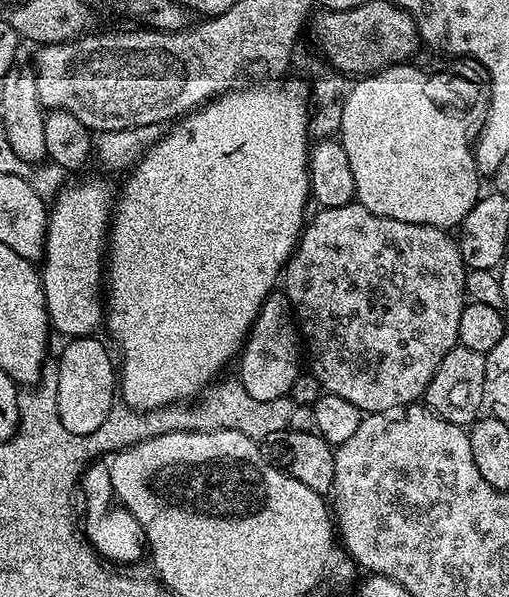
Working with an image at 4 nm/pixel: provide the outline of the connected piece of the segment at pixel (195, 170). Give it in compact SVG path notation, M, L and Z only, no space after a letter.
M287 82L287 83L285 83L285 84L284 84L284 86L271 86L271 85L275 85L275 84L251 84L251 85L255 85L255 86L247 86L247 87L245 87L245 88L244 88L244 90L239 90L239 89L240 89L240 88L232 88L232 89L230 89L230 90L228 90L228 91L226 91L226 92L224 92L224 93L222 93L222 94L220 94L220 95L218 95L218 96L215 96L215 97L213 97L213 98L211 98L211 99L210 99L210 100L208 100L208 101L206 101L206 102L204 102L204 103L203 103L203 105L202 105L202 106L200 106L200 107L198 107L198 108L196 108L196 109L194 109L194 110L192 110L192 111L190 111L190 112L188 112L188 113L186 113L186 114L184 114L184 115L183 115L183 117L182 117L182 118L180 118L180 119L178 119L178 121L176 121L176 122L175 122L175 123L174 123L174 125L172 125L172 126L171 126L171 127L170 127L170 129L171 129L171 128L172 128L172 130L170 130L170 129L168 129L168 130L167 130L167 131L166 131L166 133L164 133L164 135L163 135L163 138L162 138L162 139L161 139L161 140L157 140L157 141L156 141L156 142L154 142L154 144L152 144L152 146L151 146L151 147L150 147L150 148L148 148L148 150L147 150L147 151L145 151L145 153L143 153L143 157L142 157L142 158L140 158L140 159L138 159L138 161L136 161L136 162L135 162L135 163L134 163L134 166L133 166L133 169L132 169L132 170L131 170L131 171L130 171L130 173L128 173L128 174L127 174L127 175L126 175L126 177L127 177L127 176L128 176L128 178L127 178L127 183L125 183L125 184L124 184L124 186L123 186L123 195L121 195L121 196L120 196L120 198L119 198L119 195L118 195L118 198L117 198L117 201L116 201L116 202L115 202L115 203L114 203L114 206L113 206L113 213L112 213L112 216L111 216L111 225L110 225L110 227L109 227L109 241L108 241L108 243L107 243L107 249L106 249L106 251L105 251L105 330L108 330L108 332L109 332L109 333L111 333L111 338L112 338L112 339L111 339L111 338L110 338L110 341L111 341L111 342L112 342L112 343L114 343L114 342L113 342L113 341L115 341L115 342L116 342L116 344L117 344L117 345L119 345L119 350L120 350L120 352L121 352L121 353L123 353L123 362L122 362L122 358L121 358L121 381L120 381L120 382L119 382L119 383L118 383L118 386L117 386L117 390L118 390L118 393L119 393L119 394L120 394L120 395L121 395L121 402L122 402L122 405L124 405L124 406L130 406L130 407L131 407L131 409L132 409L132 410L141 410L141 411L144 411L144 410L156 410L156 409L157 409L157 408L161 408L161 407L162 407L162 406L173 406L173 405L176 405L176 404L187 404L187 403L190 403L190 402L191 402L191 401L192 401L192 400L195 400L195 399L198 399L198 398L199 398L199 397L200 397L200 395L202 395L202 394L203 394L203 393L204 393L204 391L206 391L206 389L207 389L207 387L208 387L208 386L210 386L210 385L212 385L212 383L214 383L214 382L215 382L215 381L216 381L216 379L218 379L218 378L219 378L219 377L220 377L220 375L222 375L222 374L223 374L223 373L224 373L224 371L223 371L223 372L222 372L222 370L223 370L223 369L225 369L225 368L226 368L226 366L227 366L227 365L229 365L229 364L230 364L230 362L231 362L231 365L232 365L232 363L234 363L234 362L235 362L235 361L236 361L236 358L237 358L237 355L238 355L238 354L239 354L239 353L240 353L240 351L242 351L242 349L243 349L243 343L244 343L244 342L246 342L246 340L247 340L247 333L249 333L249 331L250 331L250 330L251 330L251 326L252 326L252 325L253 325L253 323L255 323L255 321L256 321L256 320L257 320L257 316L258 316L258 315L259 315L259 313L260 313L260 312L261 312L261 304L262 304L262 303L263 303L263 301L264 301L264 300L265 300L265 299L266 299L266 298L268 298L268 297L269 297L269 295L270 295L270 294L272 294L272 292L273 292L273 291L274 291L274 290L275 290L275 289L276 289L276 286L277 286L277 283L278 283L278 282L279 282L279 281L280 281L280 278L281 278L281 275L282 275L282 274L283 274L283 273L284 273L284 270L285 270L285 267L286 267L286 265L287 265L287 261L289 261L289 259L291 259L291 254L292 254L292 253L293 253L293 251L295 251L295 245L297 245L297 244L298 244L298 242L299 242L299 236L300 236L300 234L302 234L302 232L303 232L303 227L304 227L304 225L305 225L305 219L306 219L306 218L307 218L307 217L308 217L308 214L309 214L309 209L308 209L308 210L307 210L307 202L308 202L308 206L309 206L309 199L310 199L310 198L311 198L311 185L310 185L310 184L309 184L309 172L308 172L308 171L307 171L307 156L308 156L308 153L309 153L309 141L308 141L308 142L307 142L307 138L308 138L308 139L309 139L309 92L308 92L308 89L307 89L307 88L306 88L306 87L305 87L305 86L304 86L304 85L303 85L303 87L302 87L302 86L301 86L301 85L300 85L300 84L299 84L299 83L297 83L297 82Z

